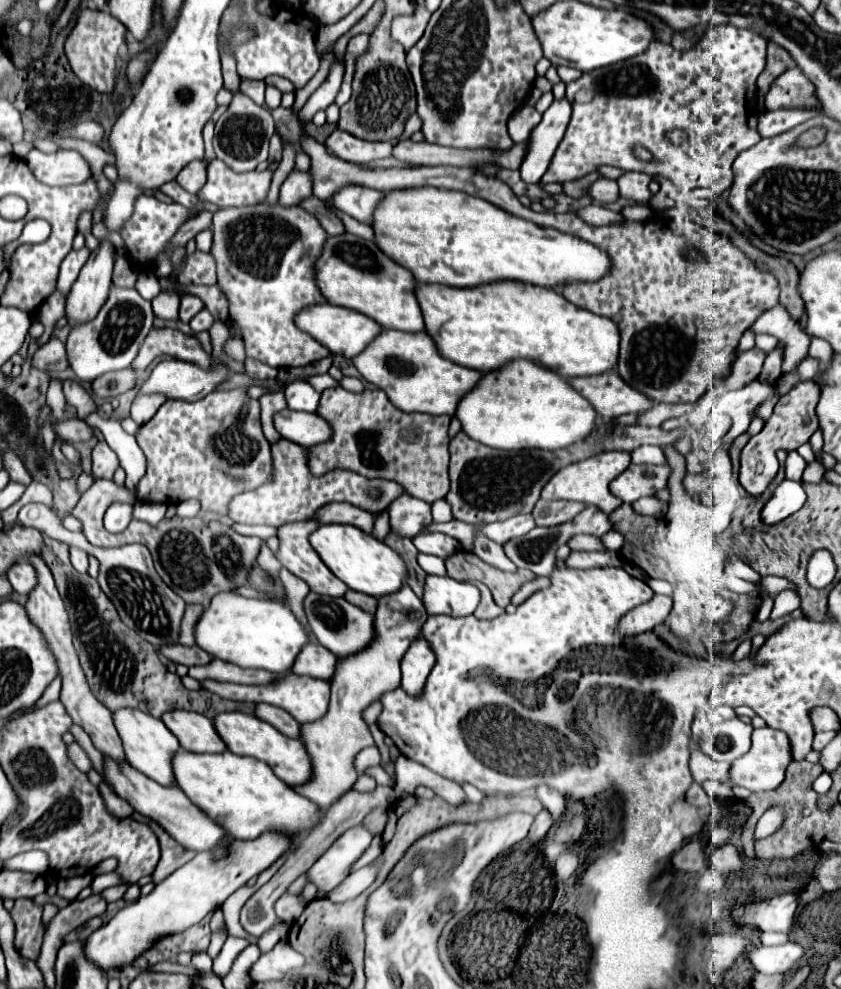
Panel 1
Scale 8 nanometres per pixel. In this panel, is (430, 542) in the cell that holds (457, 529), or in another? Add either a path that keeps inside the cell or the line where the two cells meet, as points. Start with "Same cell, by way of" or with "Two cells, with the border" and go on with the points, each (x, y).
Two cells, with the border (424, 532), (445, 533), (446, 535), (449, 535), (450, 537), (457, 539), (461, 543), (462, 549)

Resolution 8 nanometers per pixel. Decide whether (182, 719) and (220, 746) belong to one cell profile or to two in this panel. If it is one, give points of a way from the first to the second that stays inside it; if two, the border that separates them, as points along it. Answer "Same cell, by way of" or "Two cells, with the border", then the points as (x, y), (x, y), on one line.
Same cell, by way of (202, 736)

